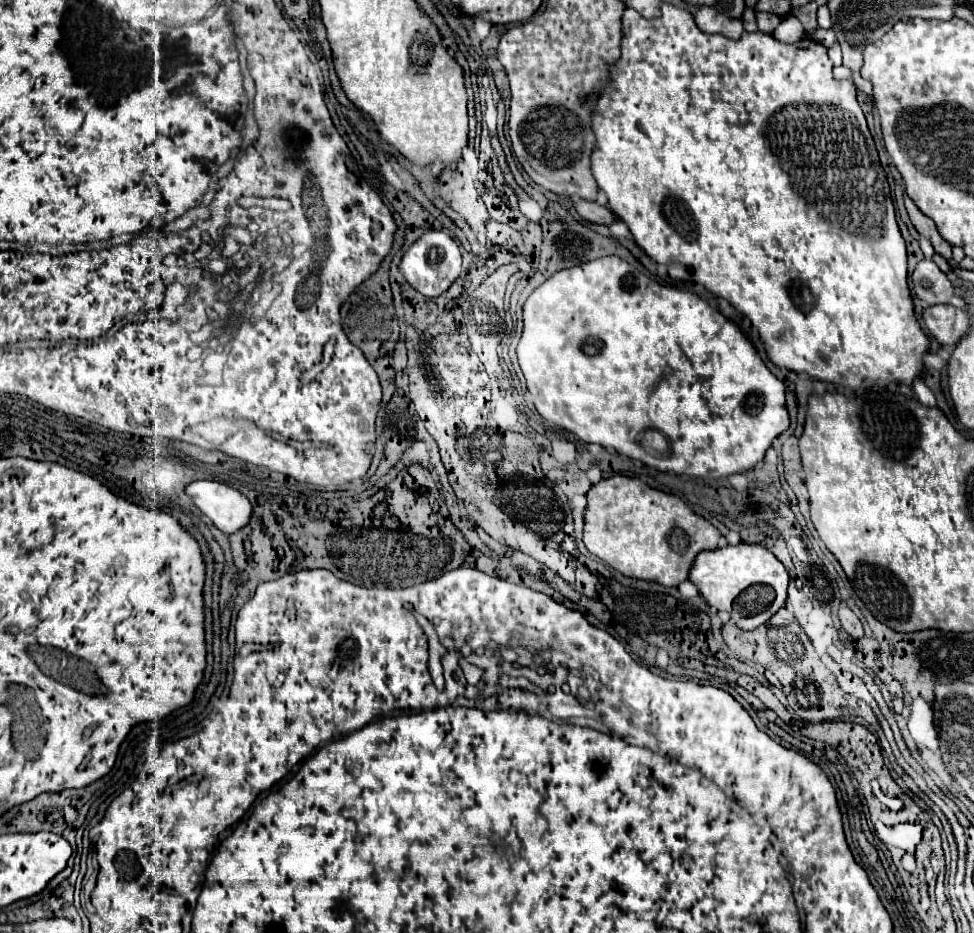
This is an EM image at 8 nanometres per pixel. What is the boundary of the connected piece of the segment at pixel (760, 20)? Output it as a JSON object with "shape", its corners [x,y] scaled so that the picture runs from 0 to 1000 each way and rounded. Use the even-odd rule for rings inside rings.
{"shape":[[[778,13],[776,14],[776,24],[779,33],[785,35],[793,35],[798,27],[803,23],[802,18],[796,14]]]}

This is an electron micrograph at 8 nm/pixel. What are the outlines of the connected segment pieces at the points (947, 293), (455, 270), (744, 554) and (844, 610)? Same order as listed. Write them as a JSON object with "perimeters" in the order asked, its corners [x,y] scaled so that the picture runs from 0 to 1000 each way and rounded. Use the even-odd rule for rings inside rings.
{"perimeters":[[[[948,278],[941,282],[937,293],[937,312],[952,327],[974,325],[980,316],[976,299],[956,278]]],[[[438,248],[414,273],[410,290],[420,301],[420,305],[424,310],[428,310],[430,314],[434,314],[438,318],[451,318],[473,295],[473,267],[469,263],[469,258],[465,254],[461,254],[459,250],[455,250],[455,248]]],[[[759,582],[716,595],[707,612],[707,621],[730,651],[736,655],[746,655],[759,674],[771,676],[787,668],[806,648],[810,616],[804,603],[787,586]],[[773,627],[781,627],[781,640],[761,640],[763,633]]],[[[863,646],[863,651],[861,651],[861,663],[863,663],[866,674],[868,674],[876,685],[884,685],[884,683],[886,683],[886,670],[884,670],[884,666],[880,663],[880,659],[878,659],[868,646]]]]}

